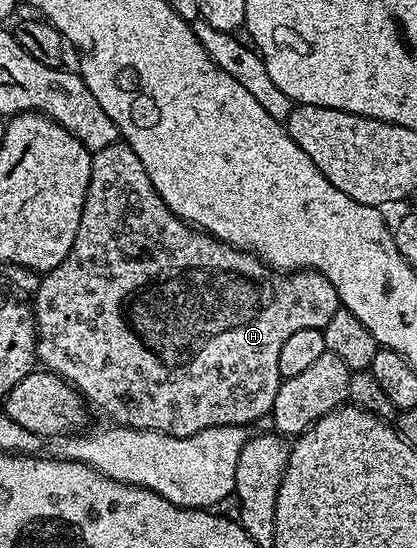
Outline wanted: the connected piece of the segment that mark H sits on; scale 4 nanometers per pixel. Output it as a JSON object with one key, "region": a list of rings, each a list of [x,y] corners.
{"region":[[[118,142],[103,146],[103,150],[93,153],[79,234],[75,234],[75,242],[67,258],[41,276],[41,285],[32,297],[31,307],[37,320],[37,359],[40,367],[62,376],[92,411],[94,408],[99,415],[106,416],[109,419],[106,421],[113,426],[162,432],[168,436],[190,436],[215,426],[253,426],[256,420],[264,416],[266,419],[272,413],[275,394],[279,394],[283,379],[279,370],[279,350],[283,350],[283,342],[287,342],[287,338],[291,338],[291,334],[296,334],[298,330],[325,329],[327,322],[331,322],[332,316],[341,307],[341,299],[337,296],[335,286],[331,286],[323,274],[312,270],[288,274],[274,270],[252,252],[241,252],[181,221],[165,205],[163,198],[159,198],[155,186],[151,186],[147,170],[143,170],[143,162],[139,162],[135,150],[131,150],[124,142]]]}

